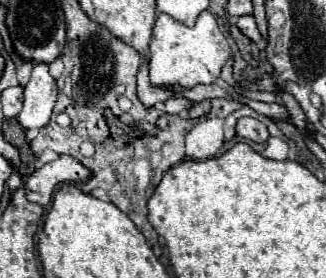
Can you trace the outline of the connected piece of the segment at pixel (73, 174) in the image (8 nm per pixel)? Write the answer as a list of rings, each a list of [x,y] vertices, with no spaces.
[[[61,155],[57,161],[51,161],[41,169],[37,169],[35,173],[31,173],[23,189],[25,189],[25,197],[31,203],[45,207],[51,201],[53,189],[59,183],[63,181],[77,183],[77,181],[87,181],[89,177],[91,177],[91,171],[87,167],[83,167],[79,161],[75,161],[69,155]]]

